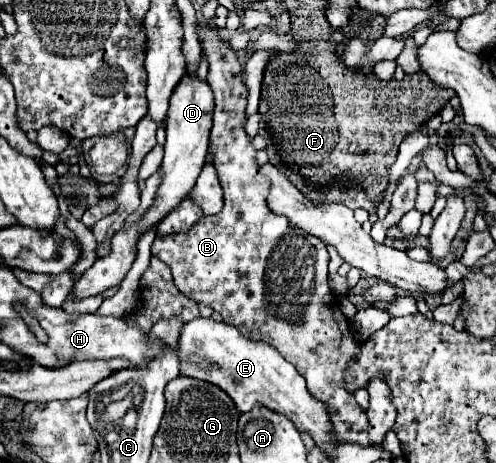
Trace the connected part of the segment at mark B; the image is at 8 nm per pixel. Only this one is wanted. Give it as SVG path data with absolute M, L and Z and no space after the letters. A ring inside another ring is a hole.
M197 22L197 36L199 36L199 42L201 42L201 50L203 50L203 54L205 54L205 58L207 58L207 62L209 62L207 84L211 86L211 90L213 90L213 94L215 94L215 114L213 114L213 130L211 130L211 140L209 140L209 144L211 144L211 154L213 154L213 165L217 174L219 174L221 186L223 186L223 190L225 190L225 206L223 206L223 210L221 210L219 214L215 214L215 216L203 216L203 218L201 218L191 230L187 230L187 232L177 232L177 234L171 234L171 236L157 236L155 242L153 242L153 246L151 246L151 254L157 256L157 258L161 258L161 260L171 268L171 272L173 272L173 282L175 282L175 286L179 288L179 292L183 292L185 296L189 296L191 300L195 300L195 302L199 302L199 304L211 306L215 312L219 312L219 314L223 316L225 324L233 324L233 328L237 328L245 338L273 344L273 348L277 348L277 352L281 352L281 356L283 356L287 362L291 362L291 364L297 368L297 372L307 380L309 392L311 392L317 400L321 400L323 404L327 404L331 422L333 422L333 426L335 426L335 436L337 436L341 442L355 442L355 444L361 444L361 446L369 446L369 438L367 438L369 422L367 422L367 416L365 416L365 412L359 408L359 404L355 402L353 394L349 394L349 392L345 390L345 382L343 382L343 372L347 370L347 362L353 360L353 358L357 356L357 352L359 352L359 342L357 342L355 336L351 334L349 322L347 322L347 318L345 318L345 316L341 314L341 310L339 310L339 302L337 302L337 300L333 298L333 294L331 294L331 288L329 288L329 282L327 282L327 262L329 262L327 248L325 248L325 244L323 244L321 240L317 240L317 238L315 238L313 234L309 234L309 232L301 232L301 230L297 228L297 234L295 234L295 232L291 230L289 220L287 220L285 216L277 216L277 214L273 214L273 212L269 210L269 206L267 206L267 194L269 194L271 184L269 184L269 178L267 178L265 174L259 172L261 166L257 164L257 158L255 158L257 150L253 148L253 138L247 136L247 132L245 132L245 128L243 128L245 122L247 122L247 116L245 116L247 88L245 88L245 84L243 84L241 62L239 62L239 58L237 58L237 52L217 34L215 28L207 26L207 22Z

